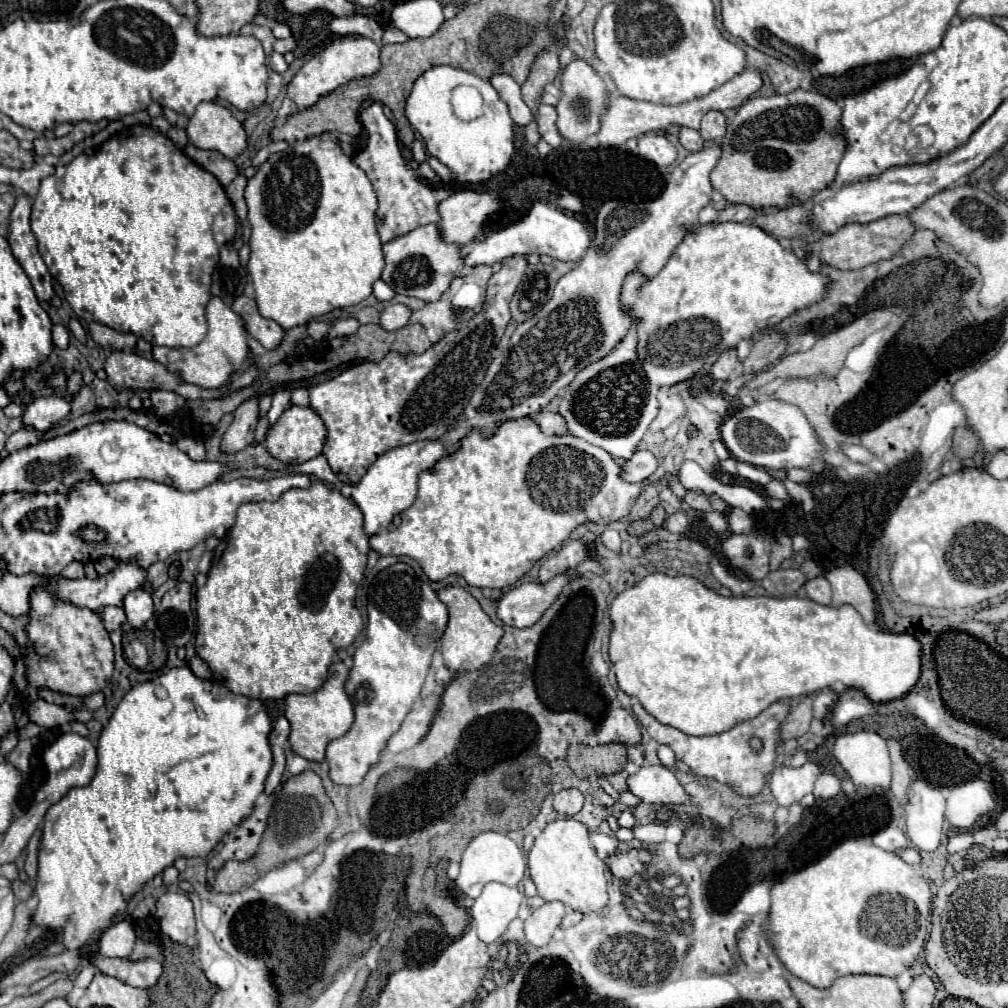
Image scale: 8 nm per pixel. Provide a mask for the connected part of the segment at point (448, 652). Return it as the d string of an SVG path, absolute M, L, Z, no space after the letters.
M445 587L439 591L439 599L449 609L449 623L441 637L441 651L445 665L451 671L475 671L481 665L489 663L503 637L503 629L489 619L489 615L481 609L479 601L463 587Z

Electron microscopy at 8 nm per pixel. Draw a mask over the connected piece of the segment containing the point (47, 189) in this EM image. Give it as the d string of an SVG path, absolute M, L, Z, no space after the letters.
M143 127L123 129L121 135L111 137L109 141L105 141L97 149L97 153L93 153L91 157L89 155L79 155L65 169L67 171L65 171L63 177L51 175L51 177L45 177L41 181L39 193L37 193L35 203L33 203L31 231L37 237L39 255L43 257L49 273L65 289L65 299L71 305L71 309L75 311L75 315L81 317L87 323L95 321L95 323L107 325L107 327L111 327L119 333L133 333L137 337L143 337L151 345L165 345L165 347L195 347L195 345L199 345L207 335L205 307L211 299L211 293L209 293L211 271L219 261L221 245L229 243L235 237L235 231L237 231L235 209L233 209L231 201L227 199L227 195L225 195L223 187L219 185L219 181L211 173L197 167L183 151L179 151L179 147L173 145L171 139L167 139L165 135L161 135L155 129L143 129Z

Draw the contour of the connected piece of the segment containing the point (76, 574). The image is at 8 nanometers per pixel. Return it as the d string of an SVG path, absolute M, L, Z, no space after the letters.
M73 561L73 563L69 563L61 573L57 573L57 575L53 575L53 577L49 577L49 579L81 579L81 577L85 577L83 565L81 565L79 561Z

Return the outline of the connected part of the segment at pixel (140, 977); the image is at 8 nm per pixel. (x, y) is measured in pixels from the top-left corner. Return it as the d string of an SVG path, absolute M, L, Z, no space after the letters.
M95 955L91 961L99 973L115 977L121 983L139 987L139 989L153 987L163 971L161 965L157 965L157 961L131 963L127 959L111 959L111 957L103 957L103 955Z

